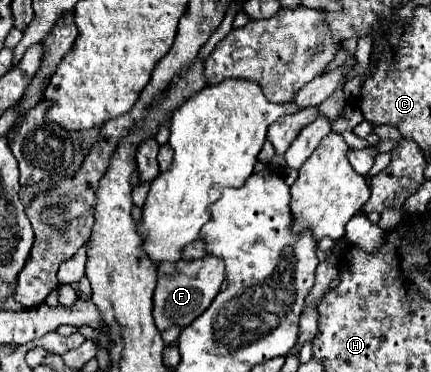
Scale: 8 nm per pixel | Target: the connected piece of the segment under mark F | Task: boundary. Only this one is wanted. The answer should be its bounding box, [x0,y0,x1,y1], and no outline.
[154,257,224,331]

